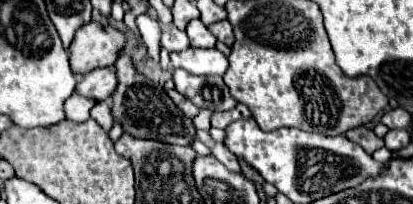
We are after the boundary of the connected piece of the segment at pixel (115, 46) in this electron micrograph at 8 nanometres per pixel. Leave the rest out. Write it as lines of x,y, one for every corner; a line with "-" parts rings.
98,22
84,24
76,32
68,48
72,72
76,76
84,76
96,68
112,66
120,56
122,46
124,46
124,34
114,30
112,26
108,26
106,30

